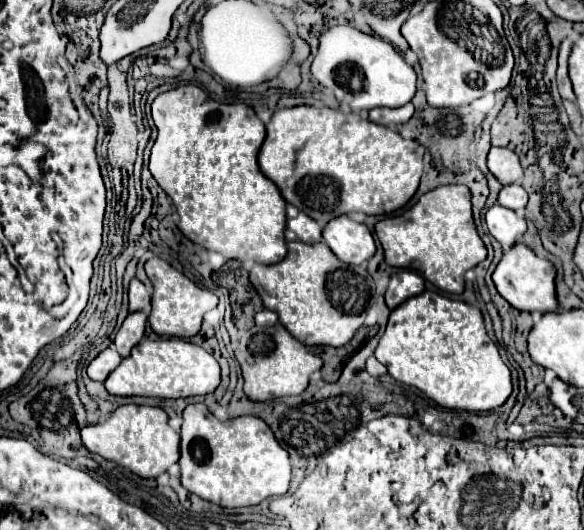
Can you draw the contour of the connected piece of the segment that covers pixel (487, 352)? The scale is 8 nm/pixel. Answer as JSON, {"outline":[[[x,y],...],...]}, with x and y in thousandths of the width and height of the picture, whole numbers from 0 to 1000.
{"outline":[[[726,549],[723,557],[699,564],[695,572],[688,572],[688,579],[678,579],[668,591],[661,628],[654,632],[640,670],[678,719],[719,734],[764,772],[842,775],[856,768],[877,742],[873,696],[866,692],[866,685],[860,685],[853,655],[836,636],[822,583],[795,568],[767,564],[743,549]]]}

